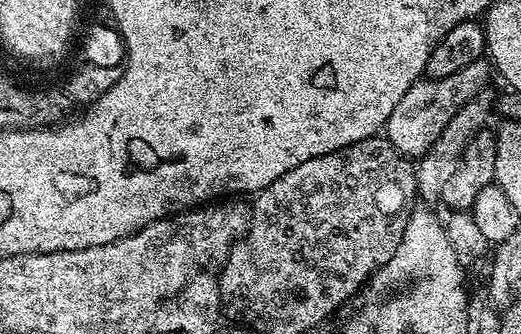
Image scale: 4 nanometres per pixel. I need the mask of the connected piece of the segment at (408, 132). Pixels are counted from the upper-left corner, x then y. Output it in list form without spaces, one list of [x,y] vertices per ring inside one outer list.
[[[479,60],[468,64],[468,68],[460,68],[460,72],[452,72],[452,76],[444,76],[443,78],[423,77],[414,82],[412,88],[408,88],[408,92],[404,92],[404,96],[400,96],[400,104],[396,104],[396,108],[392,108],[392,116],[388,116],[384,127],[384,137],[407,158],[411,160],[420,159],[432,148],[433,142],[441,136],[452,116],[456,112],[460,112],[461,106],[472,100],[482,90],[487,89],[488,82],[486,81],[489,80],[490,74],[492,75],[491,63],[486,60]]]

